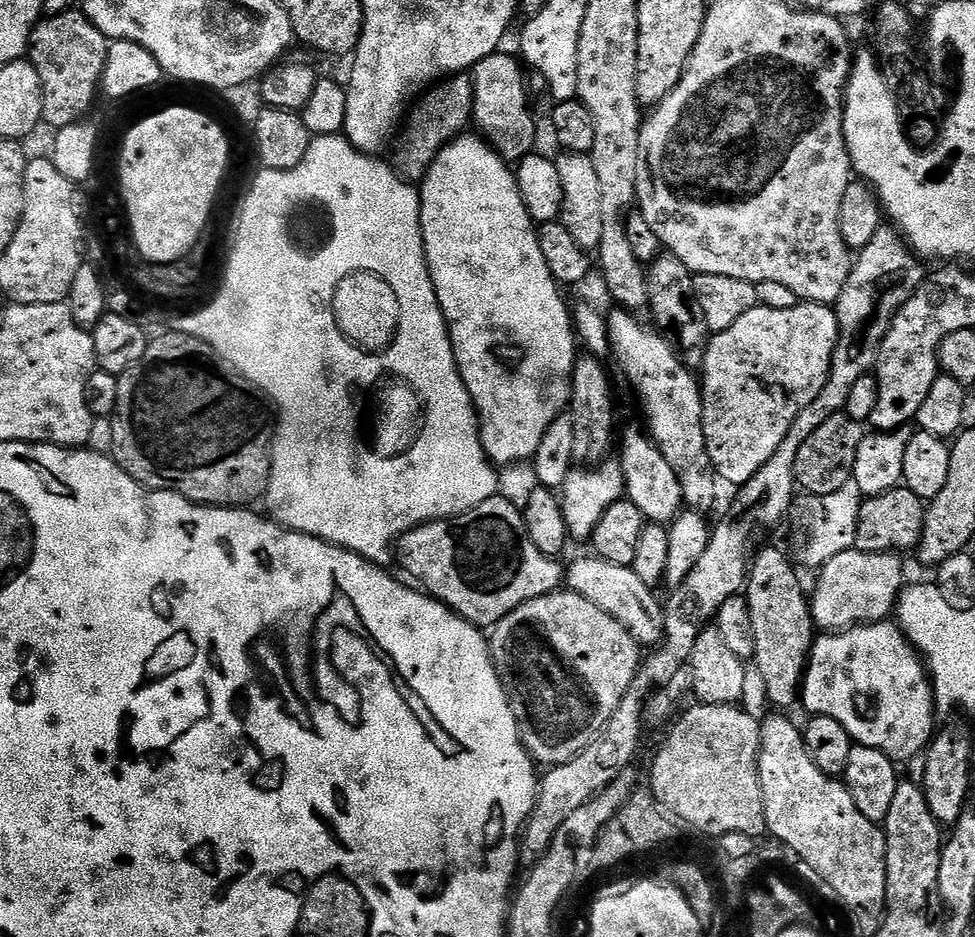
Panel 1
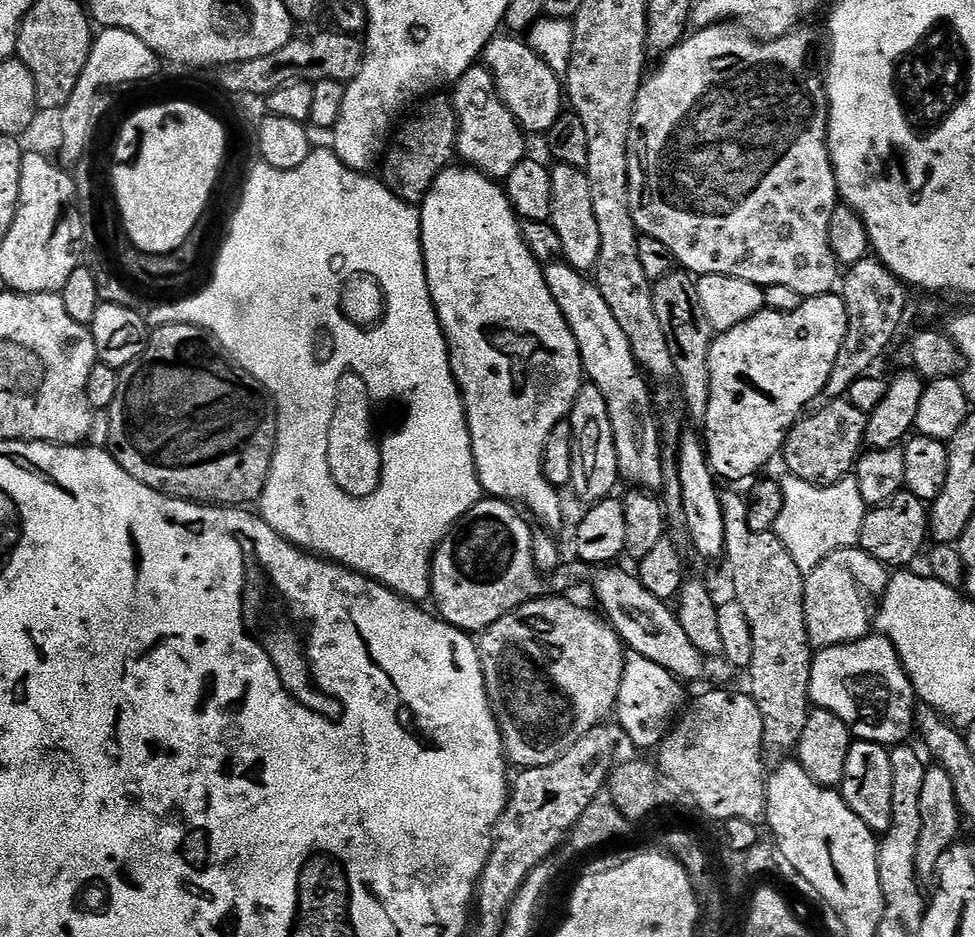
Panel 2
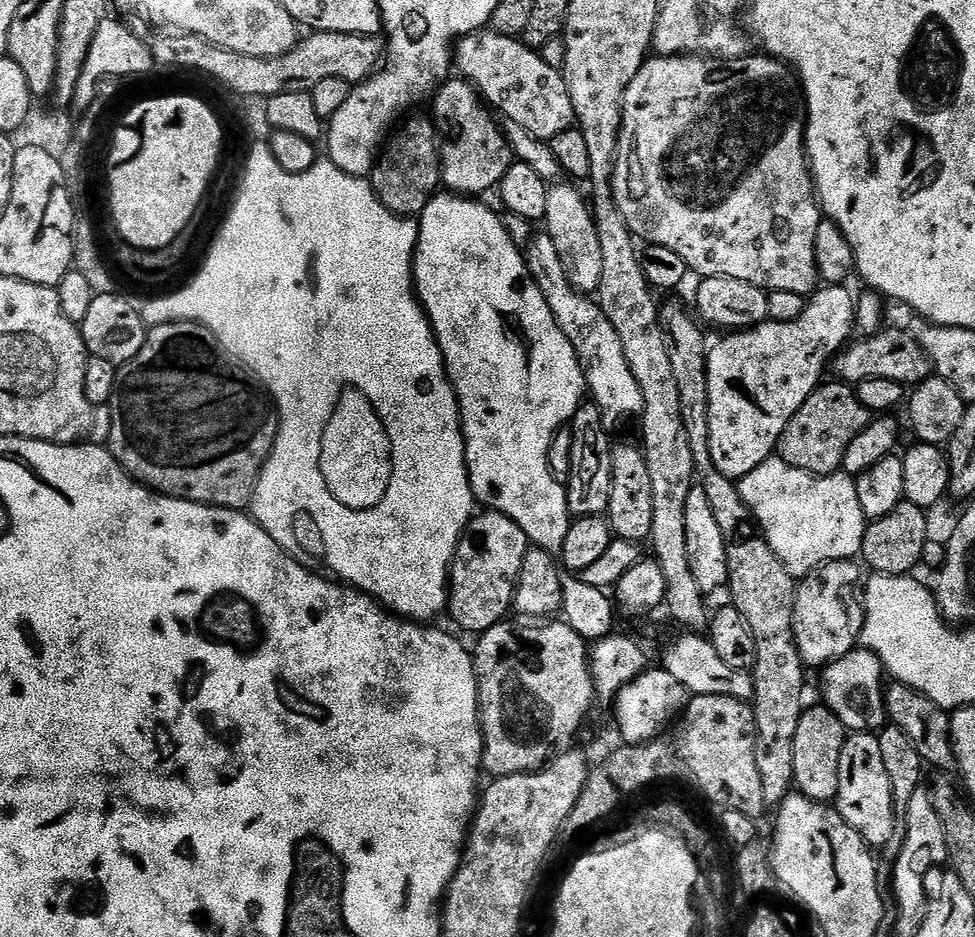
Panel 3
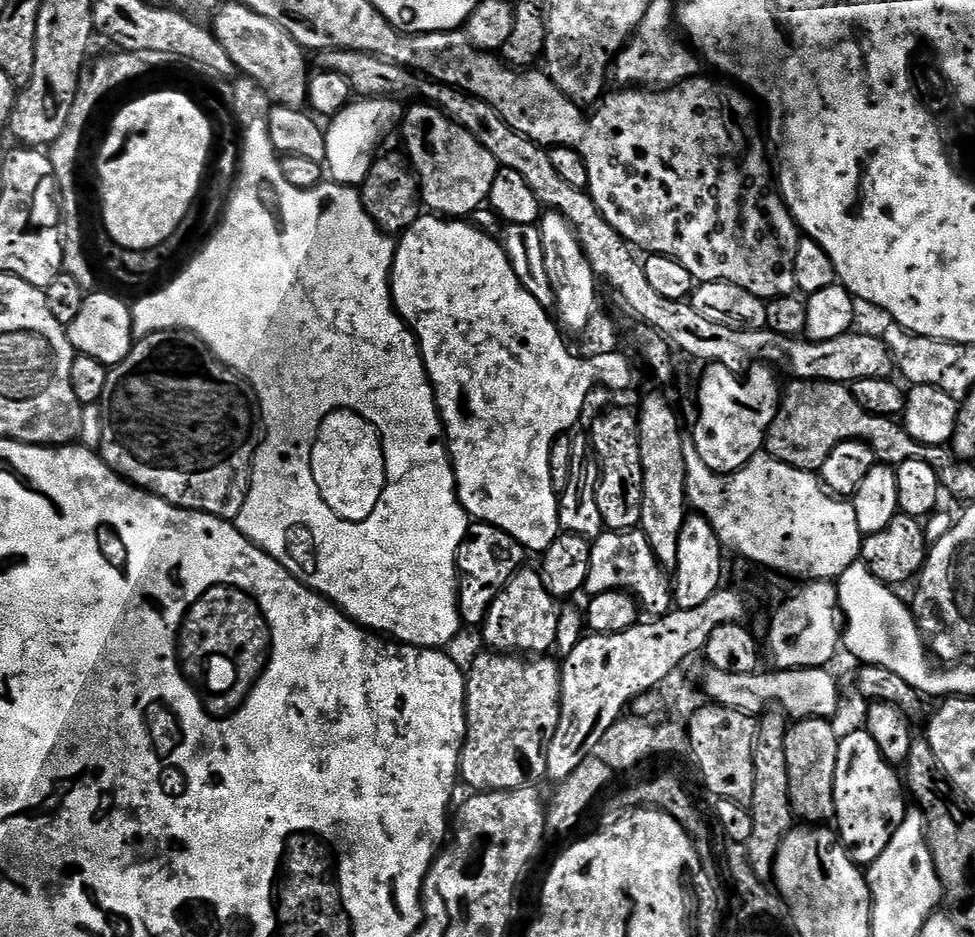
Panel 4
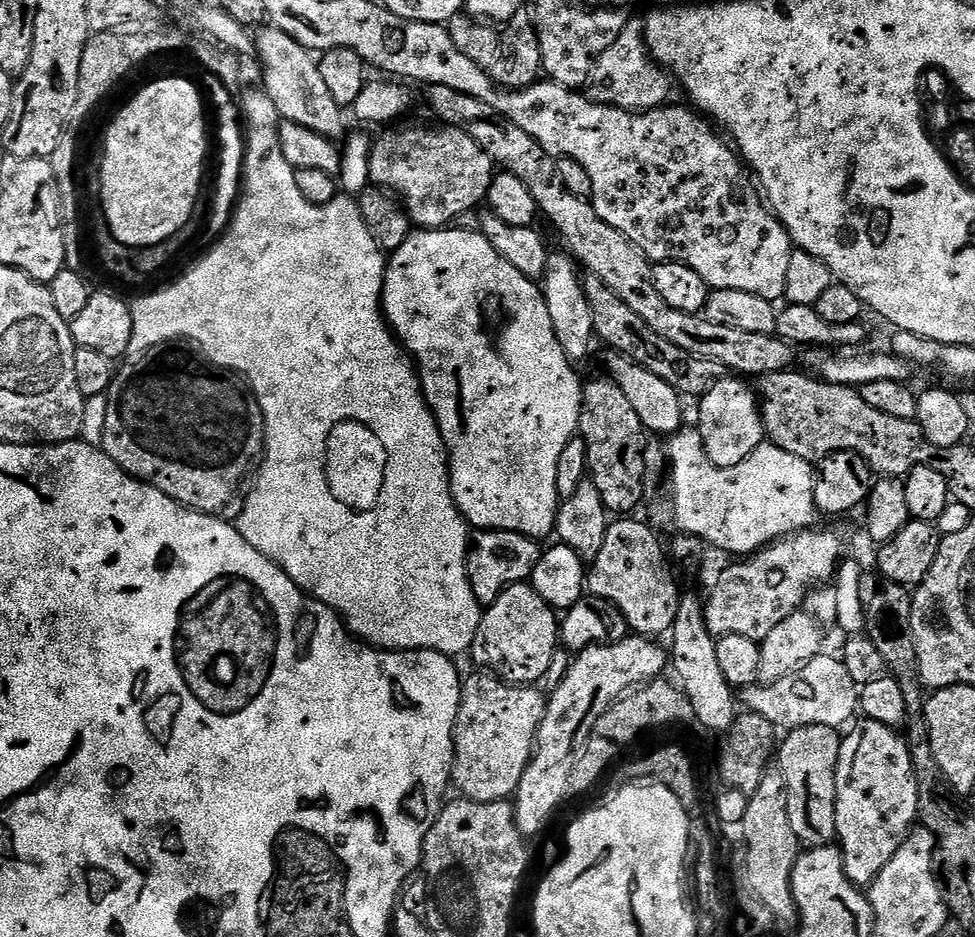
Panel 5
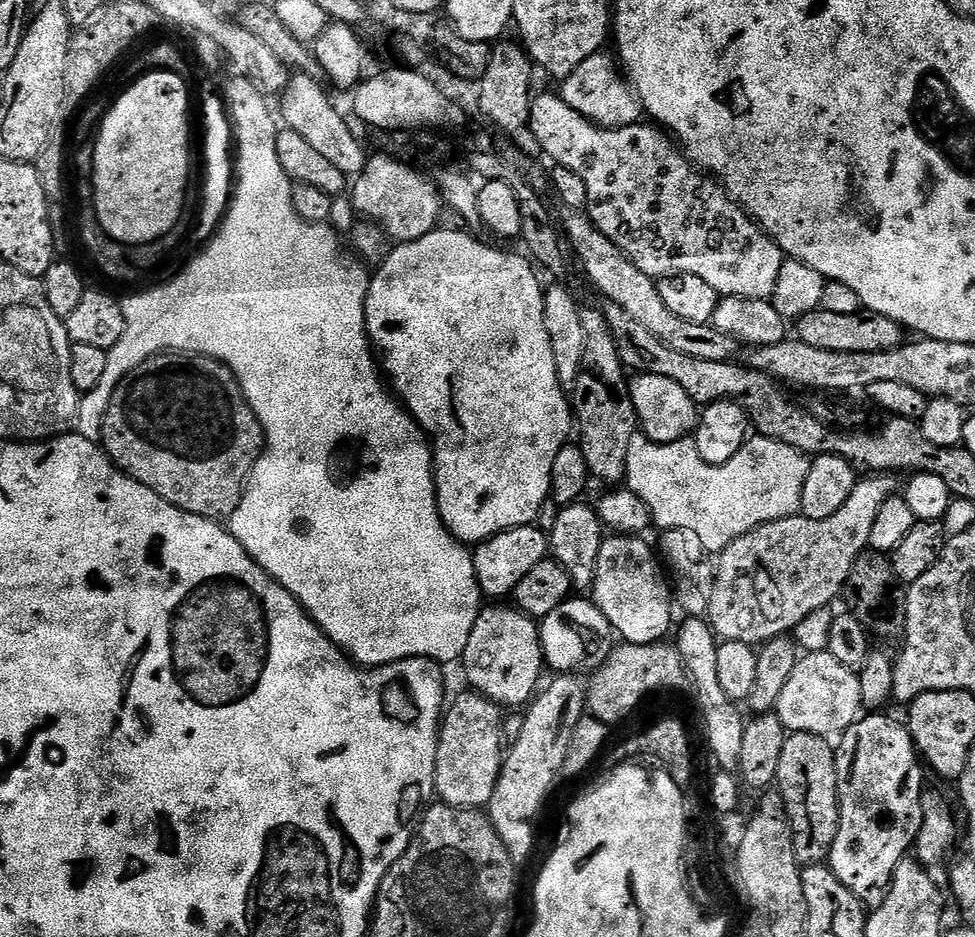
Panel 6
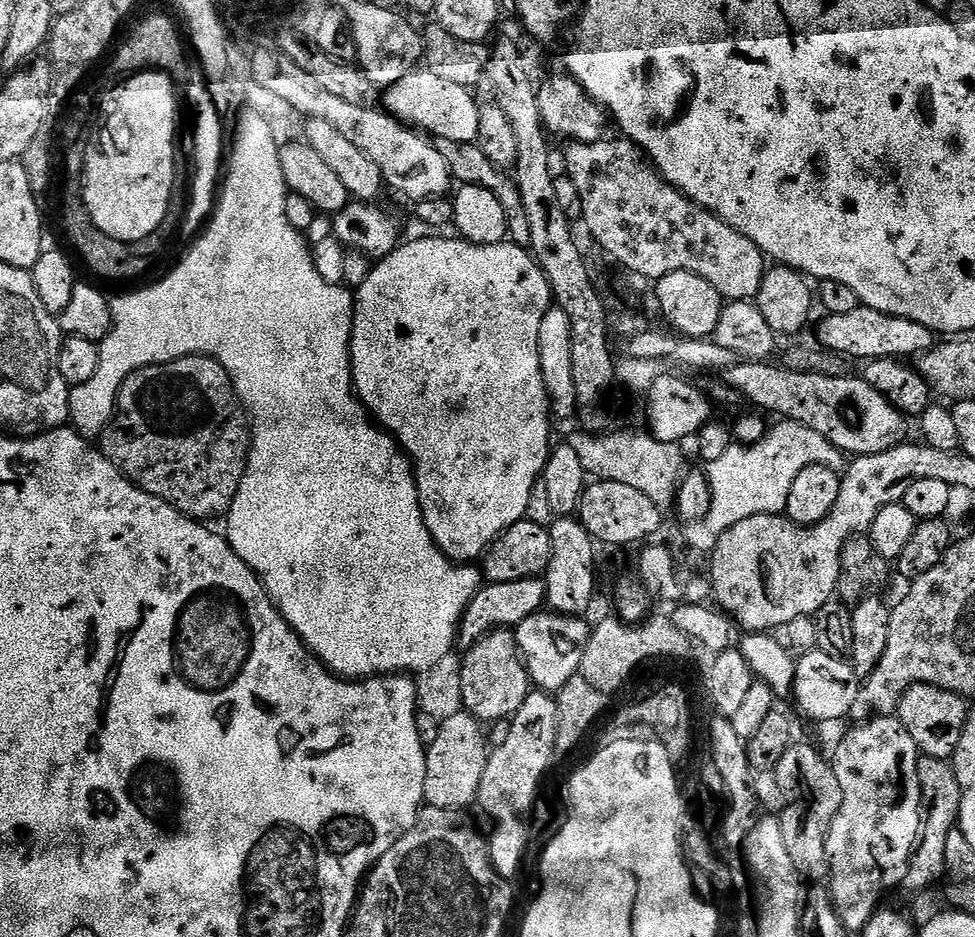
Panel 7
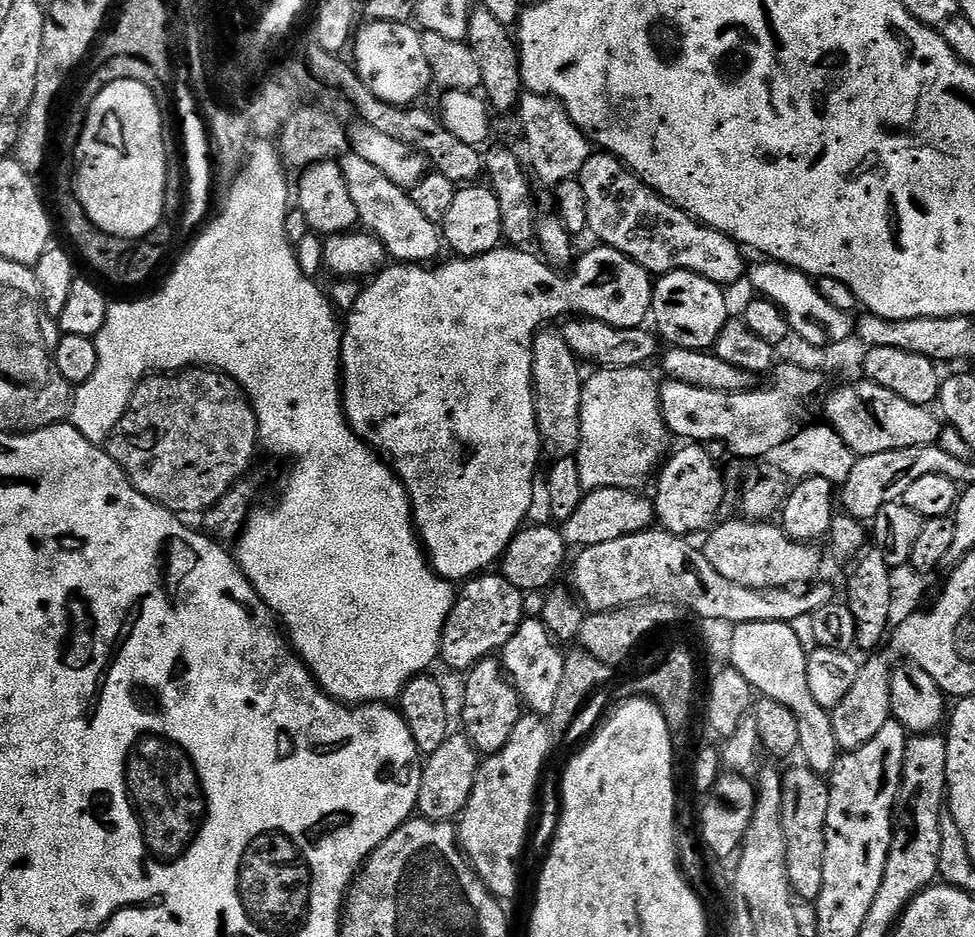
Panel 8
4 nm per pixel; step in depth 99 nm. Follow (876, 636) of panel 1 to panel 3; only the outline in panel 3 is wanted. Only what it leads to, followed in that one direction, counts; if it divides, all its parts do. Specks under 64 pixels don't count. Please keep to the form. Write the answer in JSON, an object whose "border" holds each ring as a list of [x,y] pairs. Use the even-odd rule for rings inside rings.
{"border":[[[856,647],[850,654],[827,665],[822,675],[824,677],[820,680],[820,688],[824,691],[823,703],[840,719],[849,733],[875,733],[885,727],[889,719],[888,709],[884,704],[886,673],[883,662],[869,648]]]}

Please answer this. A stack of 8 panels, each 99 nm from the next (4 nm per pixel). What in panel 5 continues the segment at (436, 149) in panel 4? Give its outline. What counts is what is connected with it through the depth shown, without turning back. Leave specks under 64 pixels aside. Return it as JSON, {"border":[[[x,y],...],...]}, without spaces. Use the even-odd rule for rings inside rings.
{"border":[[[400,126],[389,127],[372,140],[368,178],[375,187],[399,197],[403,211],[417,229],[439,230],[487,201],[494,165],[468,132],[447,126],[396,127]]]}

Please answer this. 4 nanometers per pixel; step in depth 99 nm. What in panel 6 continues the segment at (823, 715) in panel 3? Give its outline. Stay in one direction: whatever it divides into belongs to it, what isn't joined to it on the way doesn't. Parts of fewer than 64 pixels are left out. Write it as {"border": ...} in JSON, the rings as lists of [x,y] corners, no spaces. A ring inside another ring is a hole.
{"border":[[[791,733],[782,746],[782,762],[778,762],[776,784],[784,798],[788,823],[792,825],[792,845],[801,865],[824,864],[828,852],[834,846],[834,838],[840,829],[840,791],[836,785],[836,761],[834,748],[823,736]]]}

